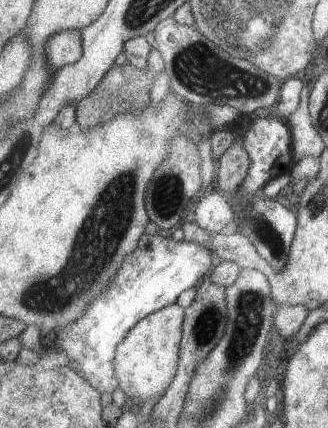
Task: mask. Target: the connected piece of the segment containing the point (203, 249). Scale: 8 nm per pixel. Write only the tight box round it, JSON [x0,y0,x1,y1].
[51,233,218,397]

